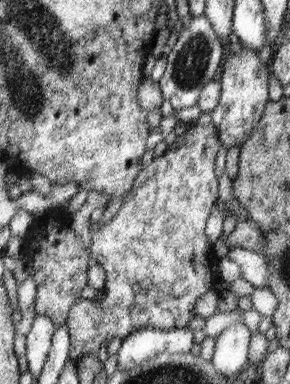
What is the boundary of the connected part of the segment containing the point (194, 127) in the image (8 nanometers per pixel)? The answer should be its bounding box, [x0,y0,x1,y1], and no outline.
[66,122,221,363]

